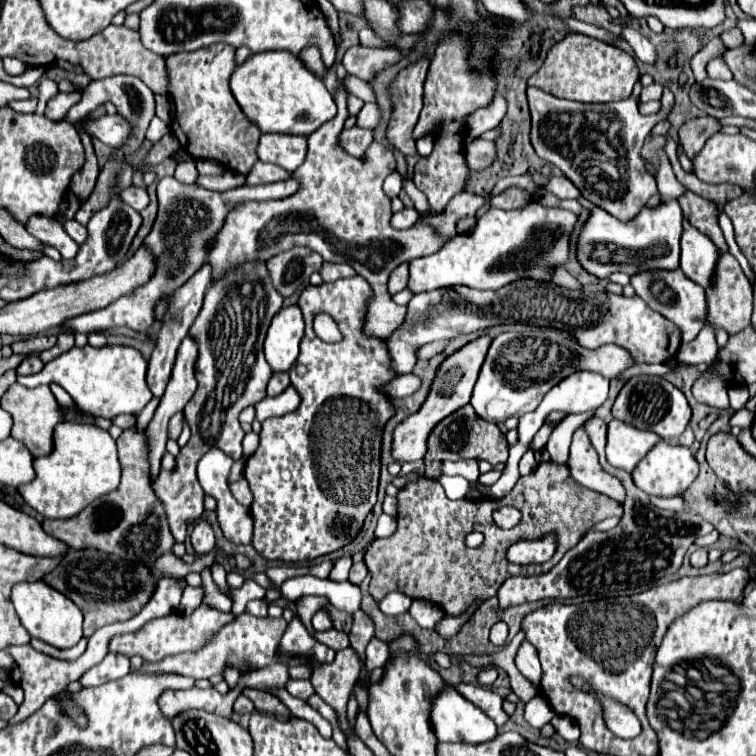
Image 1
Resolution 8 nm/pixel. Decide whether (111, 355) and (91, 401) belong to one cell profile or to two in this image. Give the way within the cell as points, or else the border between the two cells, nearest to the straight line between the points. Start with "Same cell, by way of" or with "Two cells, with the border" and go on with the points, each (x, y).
Same cell, by way of (102, 378)

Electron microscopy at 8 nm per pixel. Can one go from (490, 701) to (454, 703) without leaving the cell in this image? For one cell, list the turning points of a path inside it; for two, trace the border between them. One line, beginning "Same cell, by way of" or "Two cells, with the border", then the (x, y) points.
Two cells, with the border (456, 686), (456, 692), (463, 695), (465, 699), (468, 699), (473, 705), (481, 709), (487, 717), (493, 720)

